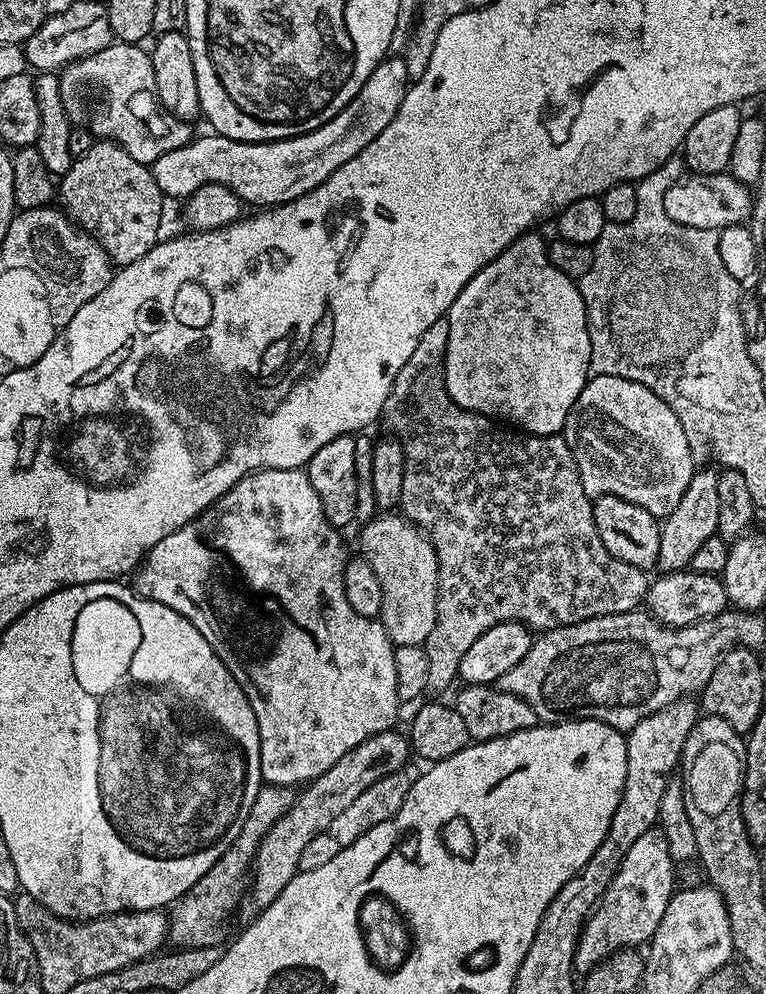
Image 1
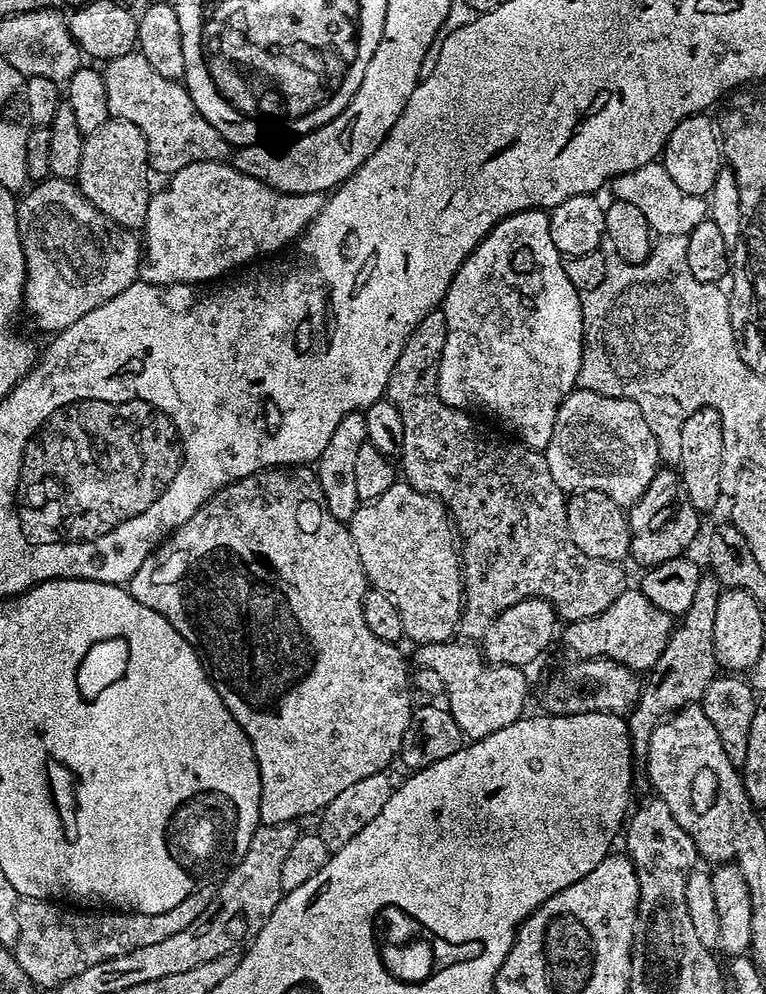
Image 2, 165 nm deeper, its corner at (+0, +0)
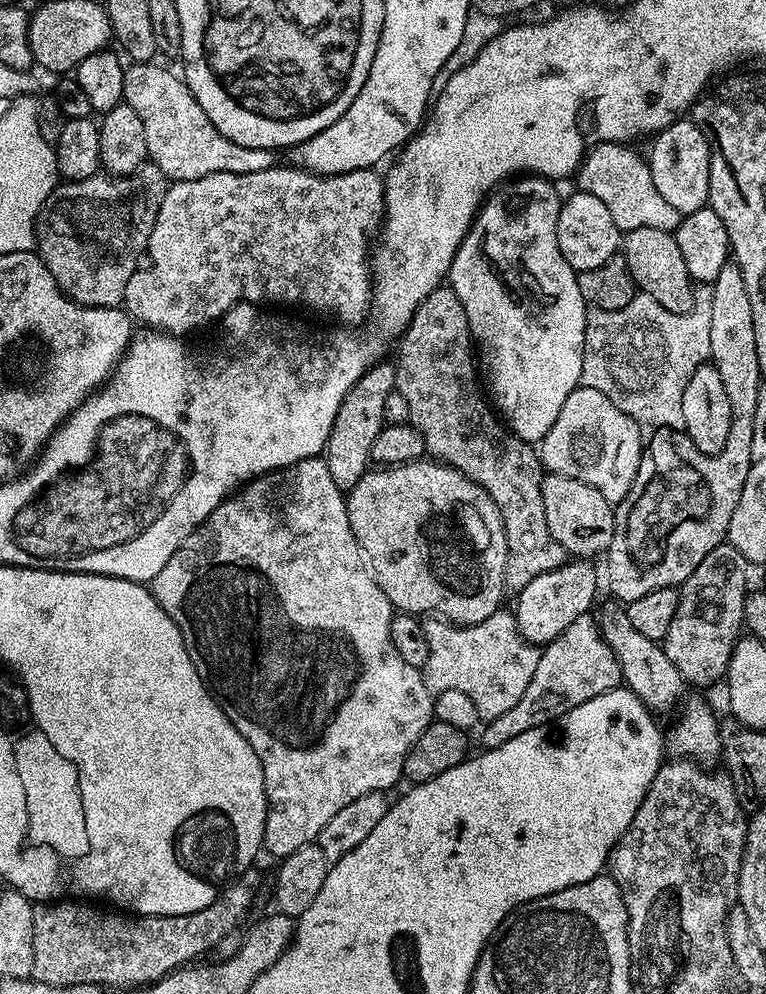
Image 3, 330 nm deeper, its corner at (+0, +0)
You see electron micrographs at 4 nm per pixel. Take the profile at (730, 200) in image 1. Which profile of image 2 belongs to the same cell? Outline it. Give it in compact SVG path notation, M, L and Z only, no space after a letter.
M653 162L635 168L611 181L612 196L618 200L629 200L646 214L646 222L651 226L653 233L660 236L680 236L686 238L704 220L709 219L710 204L705 197L688 194L674 182L674 178L665 170L663 163Z

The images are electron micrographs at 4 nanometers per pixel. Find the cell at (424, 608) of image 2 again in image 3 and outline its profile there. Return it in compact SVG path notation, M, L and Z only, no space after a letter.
M431 458L397 464L395 468L380 466L358 478L358 486L347 492L346 499L350 530L354 530L372 576L396 612L443 618L463 626L486 622L490 614L501 611L508 565L504 519L494 506L494 498L482 492L466 474Z

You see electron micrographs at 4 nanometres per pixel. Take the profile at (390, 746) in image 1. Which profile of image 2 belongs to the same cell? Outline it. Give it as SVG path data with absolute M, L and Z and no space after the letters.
M299 823L291 824L266 824L257 827L256 833L250 838L250 846L246 846L246 854L237 860L231 868L227 869L224 881L220 884L216 896L214 892L214 906L204 911L202 918L198 918L186 930L179 934L173 934L170 938L164 939L163 942L154 942L150 950L152 956L151 978L166 978L169 974L179 974L185 970L191 970L193 966L199 966L201 962L214 962L214 958L222 958L230 950L247 945L266 926L270 914L278 906L282 895L282 862L286 858L286 853L290 851L290 846L302 834L302 828Z

